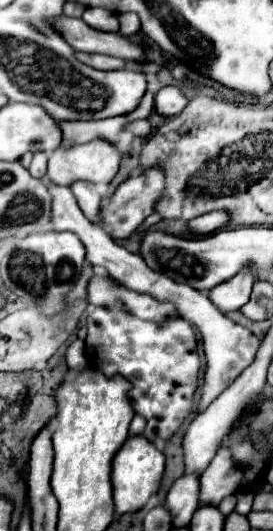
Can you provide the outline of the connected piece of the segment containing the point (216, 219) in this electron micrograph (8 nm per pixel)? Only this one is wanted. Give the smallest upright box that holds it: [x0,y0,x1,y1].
[189,213,229,235]

